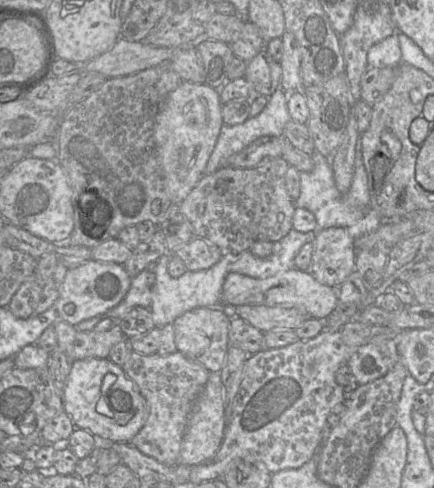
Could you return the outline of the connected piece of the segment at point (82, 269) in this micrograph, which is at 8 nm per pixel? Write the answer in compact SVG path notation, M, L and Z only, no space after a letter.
M88 260L68 269L53 306L59 319L75 326L118 305L127 294L131 280L122 264Z

